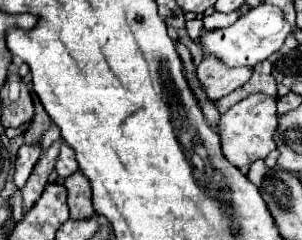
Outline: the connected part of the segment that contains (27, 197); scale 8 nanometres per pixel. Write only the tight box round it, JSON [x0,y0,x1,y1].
[22,140,60,212]

